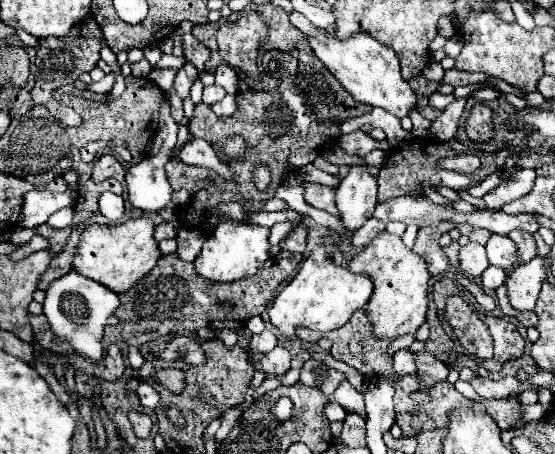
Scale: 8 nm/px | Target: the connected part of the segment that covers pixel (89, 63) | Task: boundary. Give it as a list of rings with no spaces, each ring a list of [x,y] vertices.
[[[87,22],[75,24],[71,28],[71,32],[63,38],[41,38],[37,44],[37,56],[35,56],[35,66],[37,66],[37,74],[35,74],[35,86],[31,90],[31,98],[35,104],[45,106],[51,116],[67,126],[81,126],[83,118],[69,106],[61,106],[55,98],[53,98],[53,90],[63,86],[63,84],[71,84],[75,82],[83,72],[91,72],[97,66],[99,60],[99,52],[101,52],[101,38],[93,36],[89,32]]]

